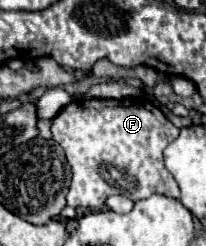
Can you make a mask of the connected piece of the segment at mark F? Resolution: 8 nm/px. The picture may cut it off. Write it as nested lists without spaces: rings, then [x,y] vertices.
[[[121,98],[121,100],[75,100],[67,104],[53,120],[53,140],[61,144],[71,166],[71,186],[67,192],[67,206],[103,210],[111,194],[121,194],[131,200],[143,200],[151,194],[161,194],[179,200],[179,188],[163,166],[163,150],[179,136],[165,114],[149,98]]]

